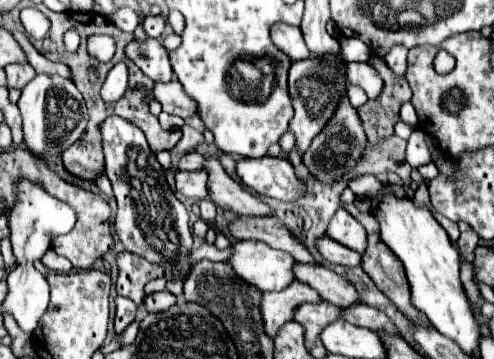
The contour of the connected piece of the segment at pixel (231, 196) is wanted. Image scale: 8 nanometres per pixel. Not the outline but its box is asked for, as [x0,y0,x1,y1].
[205,156,273,216]

